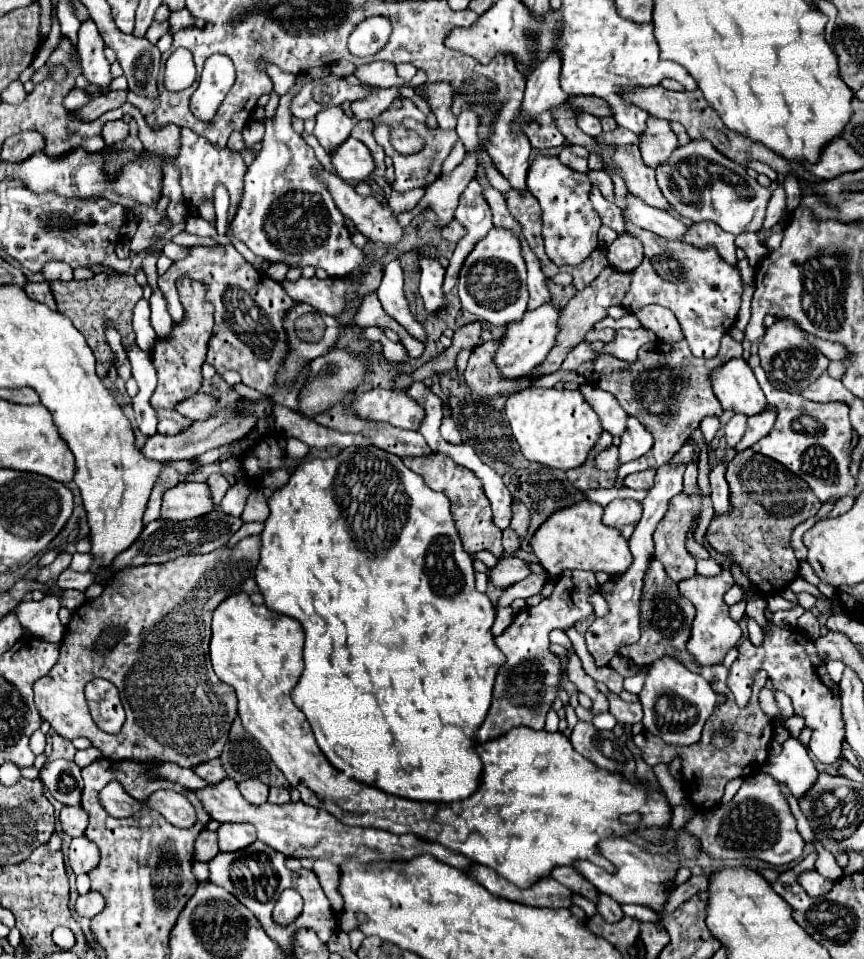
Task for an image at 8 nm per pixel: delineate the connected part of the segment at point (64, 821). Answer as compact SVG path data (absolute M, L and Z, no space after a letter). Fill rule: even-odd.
M65 806L61 810L61 828L65 834L69 836L83 836L85 828L87 828L87 812L81 806Z

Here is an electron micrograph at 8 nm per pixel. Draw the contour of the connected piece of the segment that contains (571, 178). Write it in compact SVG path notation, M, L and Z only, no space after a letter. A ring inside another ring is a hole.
M537 156L529 168L527 186L543 212L543 242L551 262L555 262L557 266L575 266L583 262L591 254L591 250L599 246L597 232L601 228L601 218L589 200L591 182L587 174L571 170L555 156Z

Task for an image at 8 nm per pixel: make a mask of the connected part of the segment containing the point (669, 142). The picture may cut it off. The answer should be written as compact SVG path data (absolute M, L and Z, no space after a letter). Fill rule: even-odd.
M649 116L647 128L645 132L641 132L641 142L639 142L643 162L651 168L657 168L657 164L665 162L677 146L679 146L677 136L669 128L669 120Z

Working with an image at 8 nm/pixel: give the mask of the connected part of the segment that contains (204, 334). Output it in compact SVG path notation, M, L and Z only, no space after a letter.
M181 278L177 280L177 290L181 296L181 304L185 308L183 322L173 326L169 336L157 338L155 346L151 348L151 360L159 376L155 394L151 396L151 406L155 406L155 410L161 410L161 408L173 410L181 400L193 396L201 388L201 382L203 382L201 364L205 362L207 342L213 330L213 306L205 300L205 286L195 280Z

